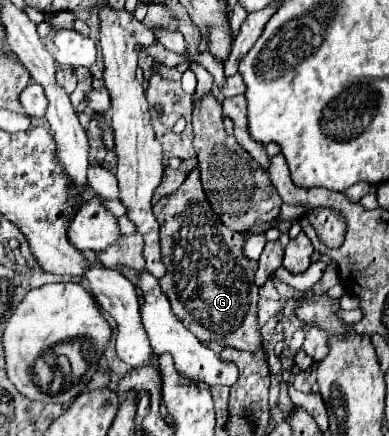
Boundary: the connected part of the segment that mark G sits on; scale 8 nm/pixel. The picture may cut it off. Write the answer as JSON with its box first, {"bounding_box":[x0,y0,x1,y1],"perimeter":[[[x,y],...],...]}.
{"bounding_box":[152,167,262,353],"perimeter":[[[196,167],[188,173],[186,181],[174,193],[162,197],[152,211],[160,223],[162,261],[168,267],[160,287],[174,315],[200,343],[218,343],[250,353],[260,351],[262,335],[256,319],[258,287],[254,285],[258,263],[242,255],[242,245],[250,235],[234,235],[234,231],[224,227],[214,211],[210,211]]]}

